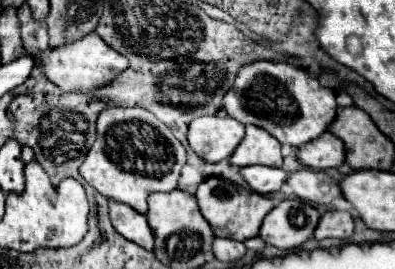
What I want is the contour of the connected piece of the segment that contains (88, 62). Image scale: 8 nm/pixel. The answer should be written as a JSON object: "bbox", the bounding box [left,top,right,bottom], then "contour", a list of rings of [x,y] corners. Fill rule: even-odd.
{"bbox":[39,31,129,91],"contour":[[[95,31],[83,35],[81,39],[67,41],[65,45],[49,47],[45,53],[39,55],[39,65],[41,65],[43,73],[65,91],[73,91],[73,89],[89,91],[89,89],[101,87],[101,85],[113,81],[117,77],[117,73],[121,73],[123,69],[129,67],[127,59],[123,55],[119,55],[115,49],[111,49]]]}

